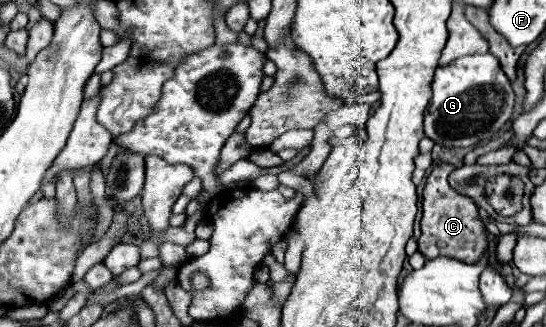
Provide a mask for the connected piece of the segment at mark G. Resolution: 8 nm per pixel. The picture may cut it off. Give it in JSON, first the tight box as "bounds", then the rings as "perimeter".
{"bounds":[424,54,514,148],"perimeter":[[[492,54],[482,56],[466,56],[450,62],[450,66],[438,66],[434,80],[432,80],[432,98],[424,114],[424,132],[430,140],[436,144],[446,144],[448,148],[454,146],[476,146],[480,142],[486,142],[502,132],[504,124],[510,120],[514,108],[514,92],[510,86],[510,80],[500,68],[498,58]]]}

